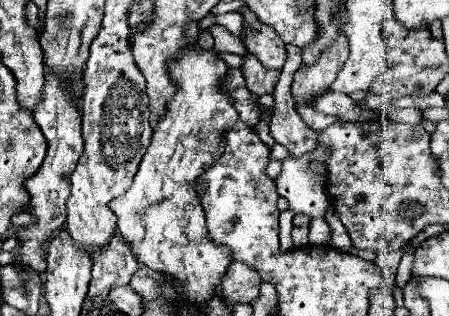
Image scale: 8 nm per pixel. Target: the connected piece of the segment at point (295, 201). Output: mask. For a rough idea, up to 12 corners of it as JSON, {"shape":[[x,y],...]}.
{"shape":[[322,146],[282,162],[276,190],[294,214],[310,216],[310,244],[328,246],[330,196],[308,170]]}

